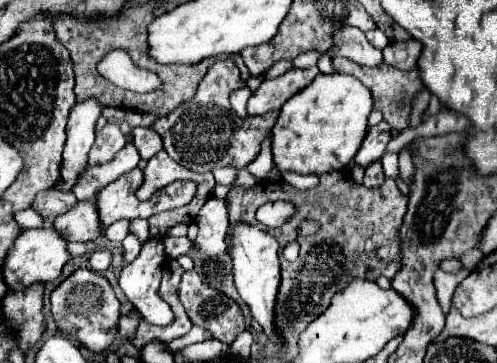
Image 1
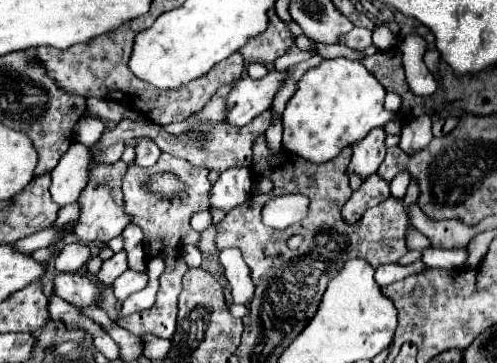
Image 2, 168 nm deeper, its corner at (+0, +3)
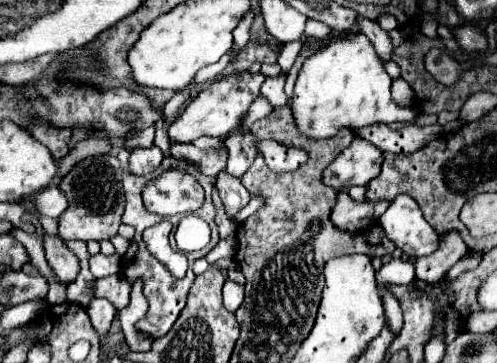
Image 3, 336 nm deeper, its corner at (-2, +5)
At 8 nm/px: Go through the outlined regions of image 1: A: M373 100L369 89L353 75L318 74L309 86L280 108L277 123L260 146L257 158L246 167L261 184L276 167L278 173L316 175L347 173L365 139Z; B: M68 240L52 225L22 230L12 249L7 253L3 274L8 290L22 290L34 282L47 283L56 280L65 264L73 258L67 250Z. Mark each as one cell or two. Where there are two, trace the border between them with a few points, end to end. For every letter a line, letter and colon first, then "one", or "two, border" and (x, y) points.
A: two, border (271, 134), (270, 150), (274, 166)
B: one

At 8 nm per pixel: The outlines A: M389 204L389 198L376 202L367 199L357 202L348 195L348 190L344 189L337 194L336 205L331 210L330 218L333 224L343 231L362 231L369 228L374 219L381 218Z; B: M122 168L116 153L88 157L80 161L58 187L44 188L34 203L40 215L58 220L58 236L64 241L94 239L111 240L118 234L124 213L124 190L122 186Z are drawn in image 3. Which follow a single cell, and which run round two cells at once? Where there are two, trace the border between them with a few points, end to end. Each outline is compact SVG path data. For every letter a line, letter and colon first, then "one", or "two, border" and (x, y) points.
A: one
B: two, border (57, 187), (62, 190), (67, 198), (66, 208), (58, 220)

